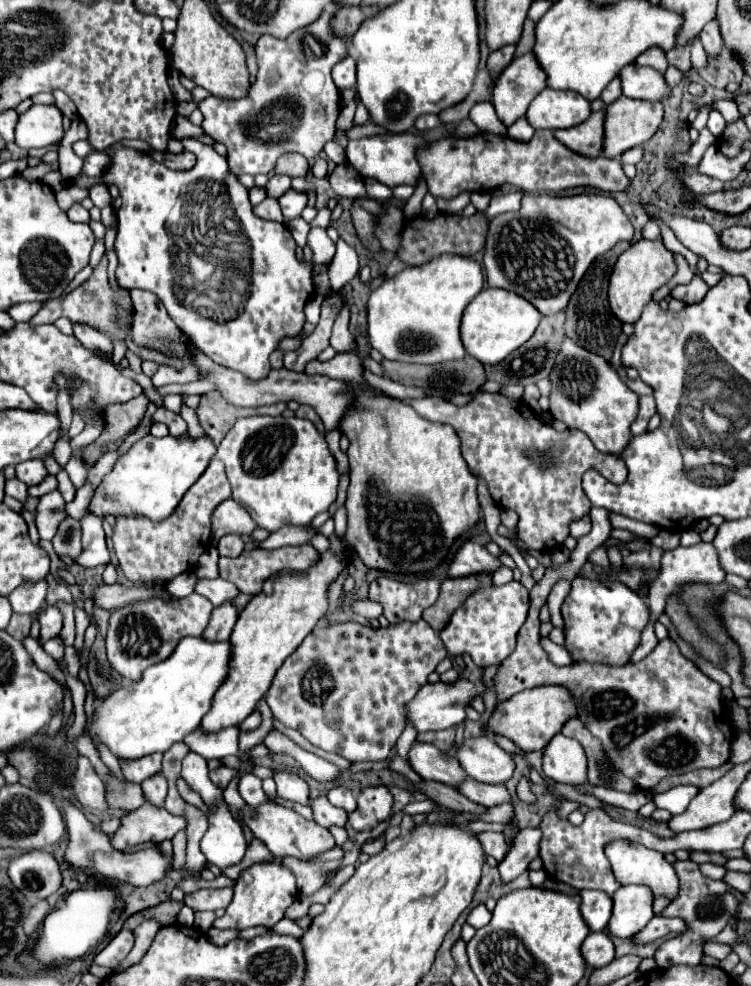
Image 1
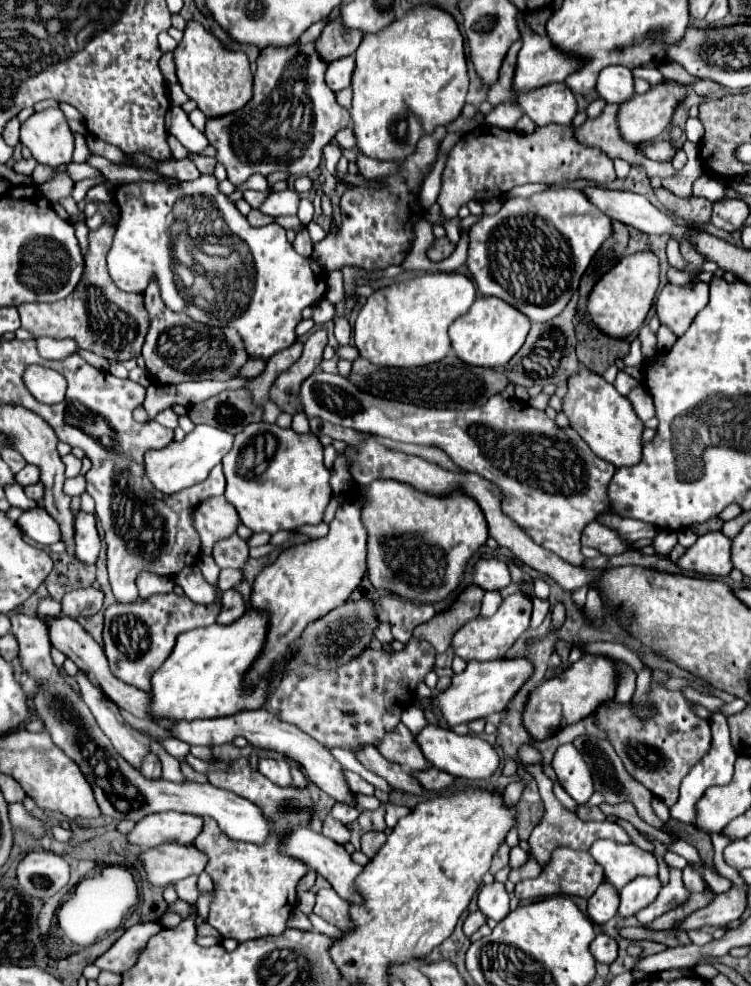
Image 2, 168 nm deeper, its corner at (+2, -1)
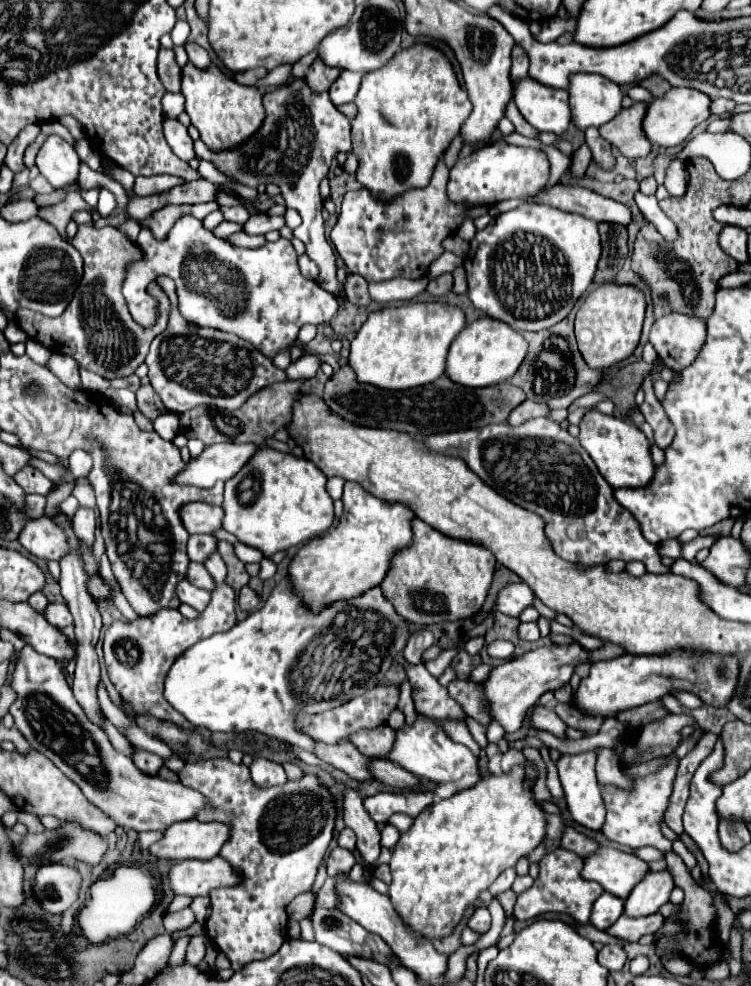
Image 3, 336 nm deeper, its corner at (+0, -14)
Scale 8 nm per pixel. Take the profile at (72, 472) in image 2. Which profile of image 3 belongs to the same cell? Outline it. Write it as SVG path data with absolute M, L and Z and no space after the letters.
M32 458L30 465L40 470L43 474L46 474L54 484L58 484L58 480L64 478L64 468L60 468L58 464L48 464L48 462L44 462L44 460Z

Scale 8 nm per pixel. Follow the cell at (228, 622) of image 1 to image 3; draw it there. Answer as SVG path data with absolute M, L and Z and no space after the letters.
M244 586L238 594L238 606L244 610L244 612L254 612L256 606L258 606L258 596L254 594L254 590L250 590L248 586Z

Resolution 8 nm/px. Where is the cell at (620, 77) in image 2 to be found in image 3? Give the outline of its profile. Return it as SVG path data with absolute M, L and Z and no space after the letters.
M574 74L570 78L568 86L570 94L570 108L572 108L572 122L580 128L586 130L588 126L602 126L610 122L622 108L622 90L616 82L600 76L600 74Z

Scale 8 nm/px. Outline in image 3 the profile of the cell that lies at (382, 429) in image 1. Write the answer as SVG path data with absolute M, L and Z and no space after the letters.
M420 518L412 520L412 544L396 550L380 588L394 610L412 624L436 624L474 616L488 594L496 568L494 554L478 544L450 538Z

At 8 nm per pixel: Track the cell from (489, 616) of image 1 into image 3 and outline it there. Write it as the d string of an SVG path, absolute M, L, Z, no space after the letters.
M536 622L520 624L516 632L518 632L518 638L520 638L520 640L528 640L528 642L536 642L536 640L540 638L540 632L538 632L538 626L536 626Z

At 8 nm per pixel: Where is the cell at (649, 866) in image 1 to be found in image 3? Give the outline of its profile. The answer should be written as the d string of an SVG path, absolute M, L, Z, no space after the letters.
M602 846L584 860L582 878L598 882L606 892L626 900L630 890L642 882L648 872L650 866L638 856Z

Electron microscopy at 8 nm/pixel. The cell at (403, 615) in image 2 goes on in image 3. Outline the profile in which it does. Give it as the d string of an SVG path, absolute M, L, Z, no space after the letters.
M422 628L422 630L414 632L414 634L410 634L410 638L408 638L402 654L404 654L404 658L406 658L410 664L418 664L418 662L422 662L422 660L420 660L422 652L424 652L426 648L430 648L432 644L434 644L434 634L432 634L428 628Z

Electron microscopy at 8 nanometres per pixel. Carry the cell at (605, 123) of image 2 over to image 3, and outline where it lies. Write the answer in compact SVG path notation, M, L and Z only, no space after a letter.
M634 102L630 108L620 110L608 124L600 126L600 136L604 136L616 150L632 160L648 156L652 148L648 138L644 138L644 132L640 132L644 110L644 102Z

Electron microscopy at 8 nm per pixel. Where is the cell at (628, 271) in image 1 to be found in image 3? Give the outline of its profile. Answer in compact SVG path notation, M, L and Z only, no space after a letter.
M602 284L592 290L576 314L576 340L588 366L594 370L604 370L626 360L638 346L644 312L646 298L638 286Z

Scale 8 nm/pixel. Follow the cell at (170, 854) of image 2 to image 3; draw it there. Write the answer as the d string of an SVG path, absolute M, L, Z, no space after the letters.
M220 856L212 860L180 860L172 864L170 888L174 894L184 896L208 896L210 890L220 886L232 886L238 882L236 872Z

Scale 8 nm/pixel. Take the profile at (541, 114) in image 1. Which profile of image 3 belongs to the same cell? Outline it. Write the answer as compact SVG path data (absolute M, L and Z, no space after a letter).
M524 78L514 86L514 102L526 122L538 132L554 132L562 136L570 126L570 104L566 90L552 90Z

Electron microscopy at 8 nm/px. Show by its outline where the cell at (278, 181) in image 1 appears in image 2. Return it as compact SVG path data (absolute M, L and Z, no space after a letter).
M244 191L242 193L242 197L248 201L248 205L252 207L252 209L256 209L256 207L260 207L262 205L262 201L268 197L268 193L266 191Z

